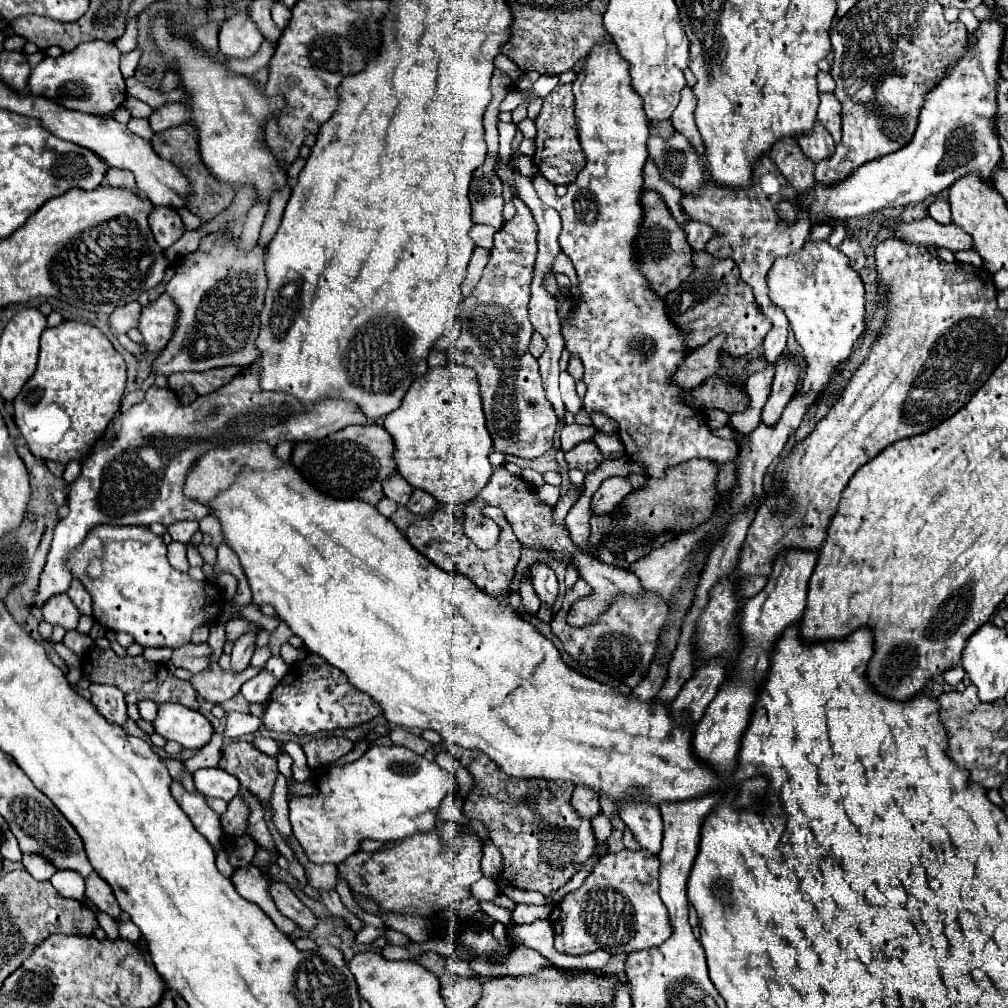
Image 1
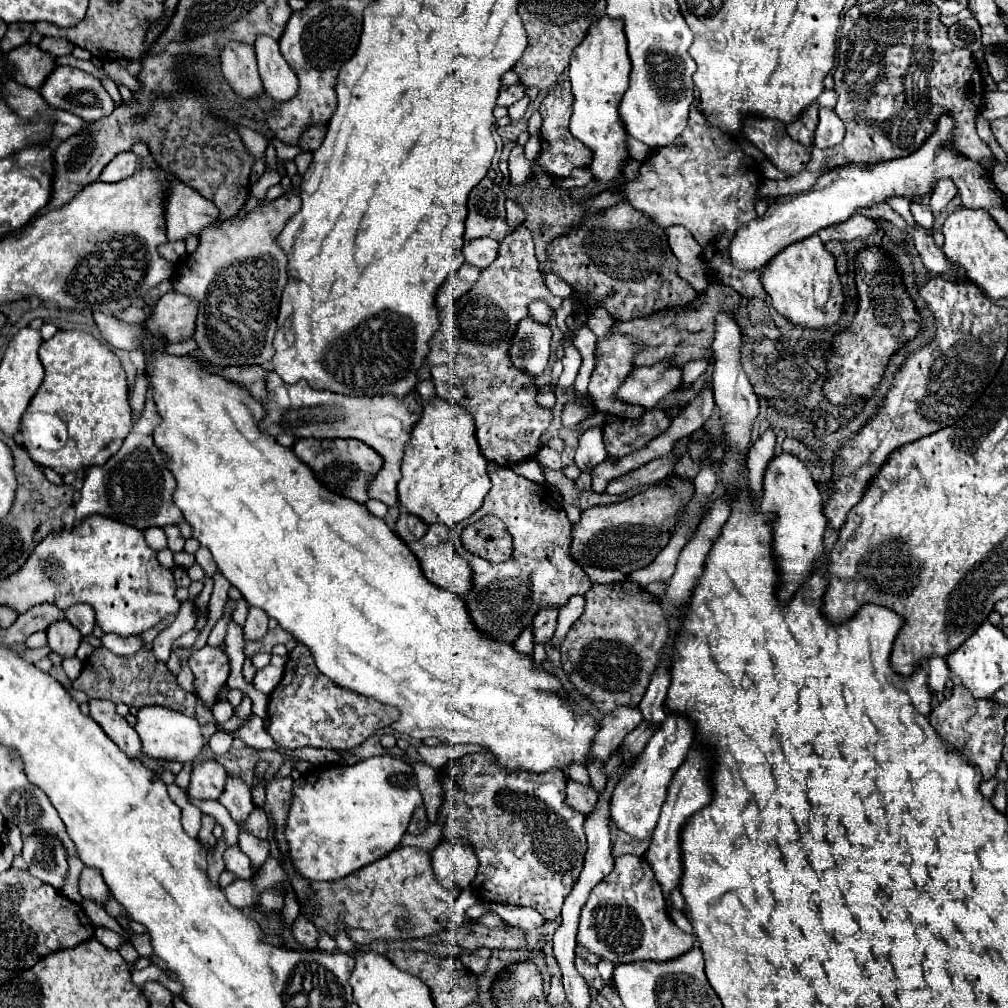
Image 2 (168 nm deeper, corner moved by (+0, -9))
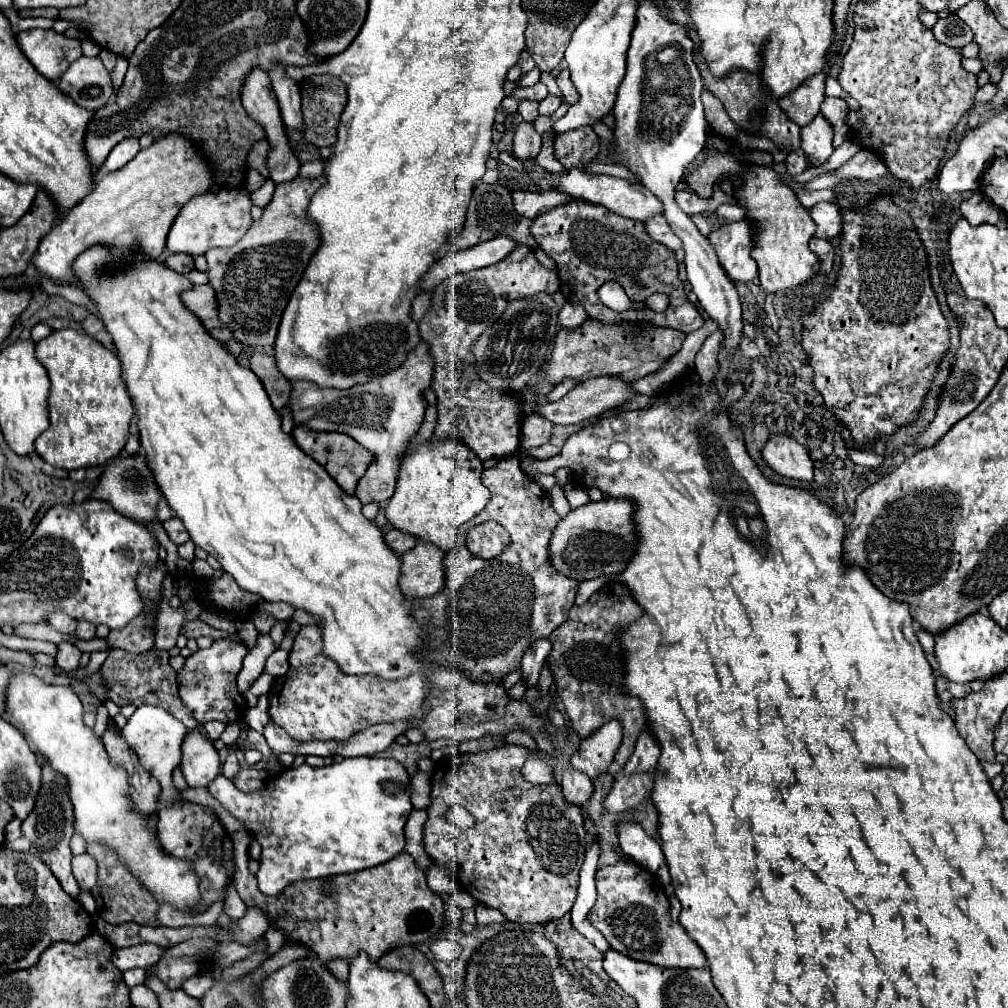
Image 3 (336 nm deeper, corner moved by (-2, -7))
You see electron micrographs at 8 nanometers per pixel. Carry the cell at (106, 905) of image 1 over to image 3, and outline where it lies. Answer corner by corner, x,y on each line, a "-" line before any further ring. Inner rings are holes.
81,854
73,858
73,876
81,890
93,890
97,882
97,862
89,854

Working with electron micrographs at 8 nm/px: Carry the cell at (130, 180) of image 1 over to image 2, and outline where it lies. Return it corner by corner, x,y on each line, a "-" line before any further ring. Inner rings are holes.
123,152
117,154
101,172
101,180
103,182
115,182
115,180
123,180
127,176
133,176
133,172
137,170
137,156
133,152

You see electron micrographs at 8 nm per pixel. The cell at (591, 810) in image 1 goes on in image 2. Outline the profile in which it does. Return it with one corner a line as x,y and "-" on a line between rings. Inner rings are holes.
569,780
569,782
567,782
565,802
567,802
573,810
577,810
577,812
581,812
581,814
587,816
587,814
595,808
597,798
599,798
599,794
595,792
593,786
585,786
585,784
579,784
579,782
575,782
575,780

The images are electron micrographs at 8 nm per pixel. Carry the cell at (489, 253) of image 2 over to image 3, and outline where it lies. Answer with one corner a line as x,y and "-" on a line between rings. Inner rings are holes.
493,238
491,242
481,242
479,246
471,246
471,250
459,250
453,254
443,256
433,268
429,268
427,276
423,278
423,290
433,290
439,282
449,278
451,274
479,270
503,260
515,242
511,238

